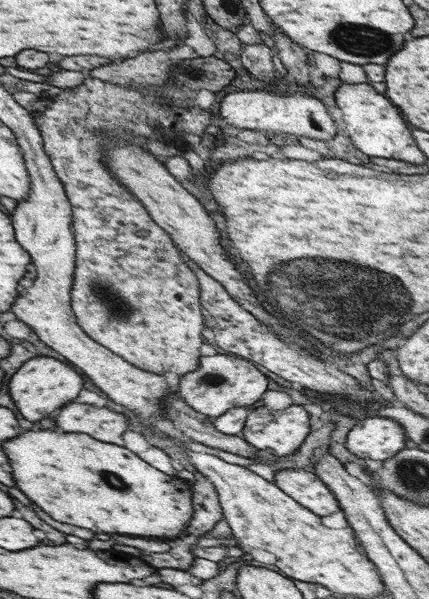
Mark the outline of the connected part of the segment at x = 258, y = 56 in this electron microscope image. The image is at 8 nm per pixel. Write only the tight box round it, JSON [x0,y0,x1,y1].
[241,43,275,84]

